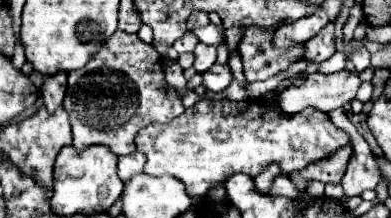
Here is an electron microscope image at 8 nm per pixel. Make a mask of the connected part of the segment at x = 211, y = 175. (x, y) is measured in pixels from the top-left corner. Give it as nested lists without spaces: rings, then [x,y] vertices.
[[[201,99],[167,125],[147,125],[135,137],[137,149],[147,157],[145,173],[167,173],[185,185],[189,197],[205,197],[207,189],[225,183],[233,173],[255,177],[271,163],[279,163],[281,173],[289,175],[351,143],[349,135],[337,129],[327,113],[307,109],[293,117],[281,117],[271,105],[263,105],[261,121],[261,117],[247,113],[247,107],[247,101]]]

